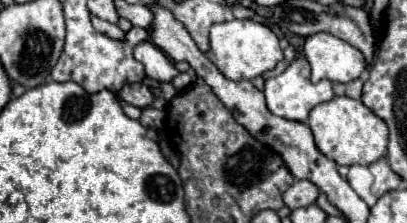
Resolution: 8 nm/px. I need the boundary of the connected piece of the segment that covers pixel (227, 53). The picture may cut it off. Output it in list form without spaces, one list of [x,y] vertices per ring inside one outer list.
[[[226,20],[210,28],[210,58],[228,80],[252,80],[274,70],[282,60],[278,36],[264,24],[254,20]]]

